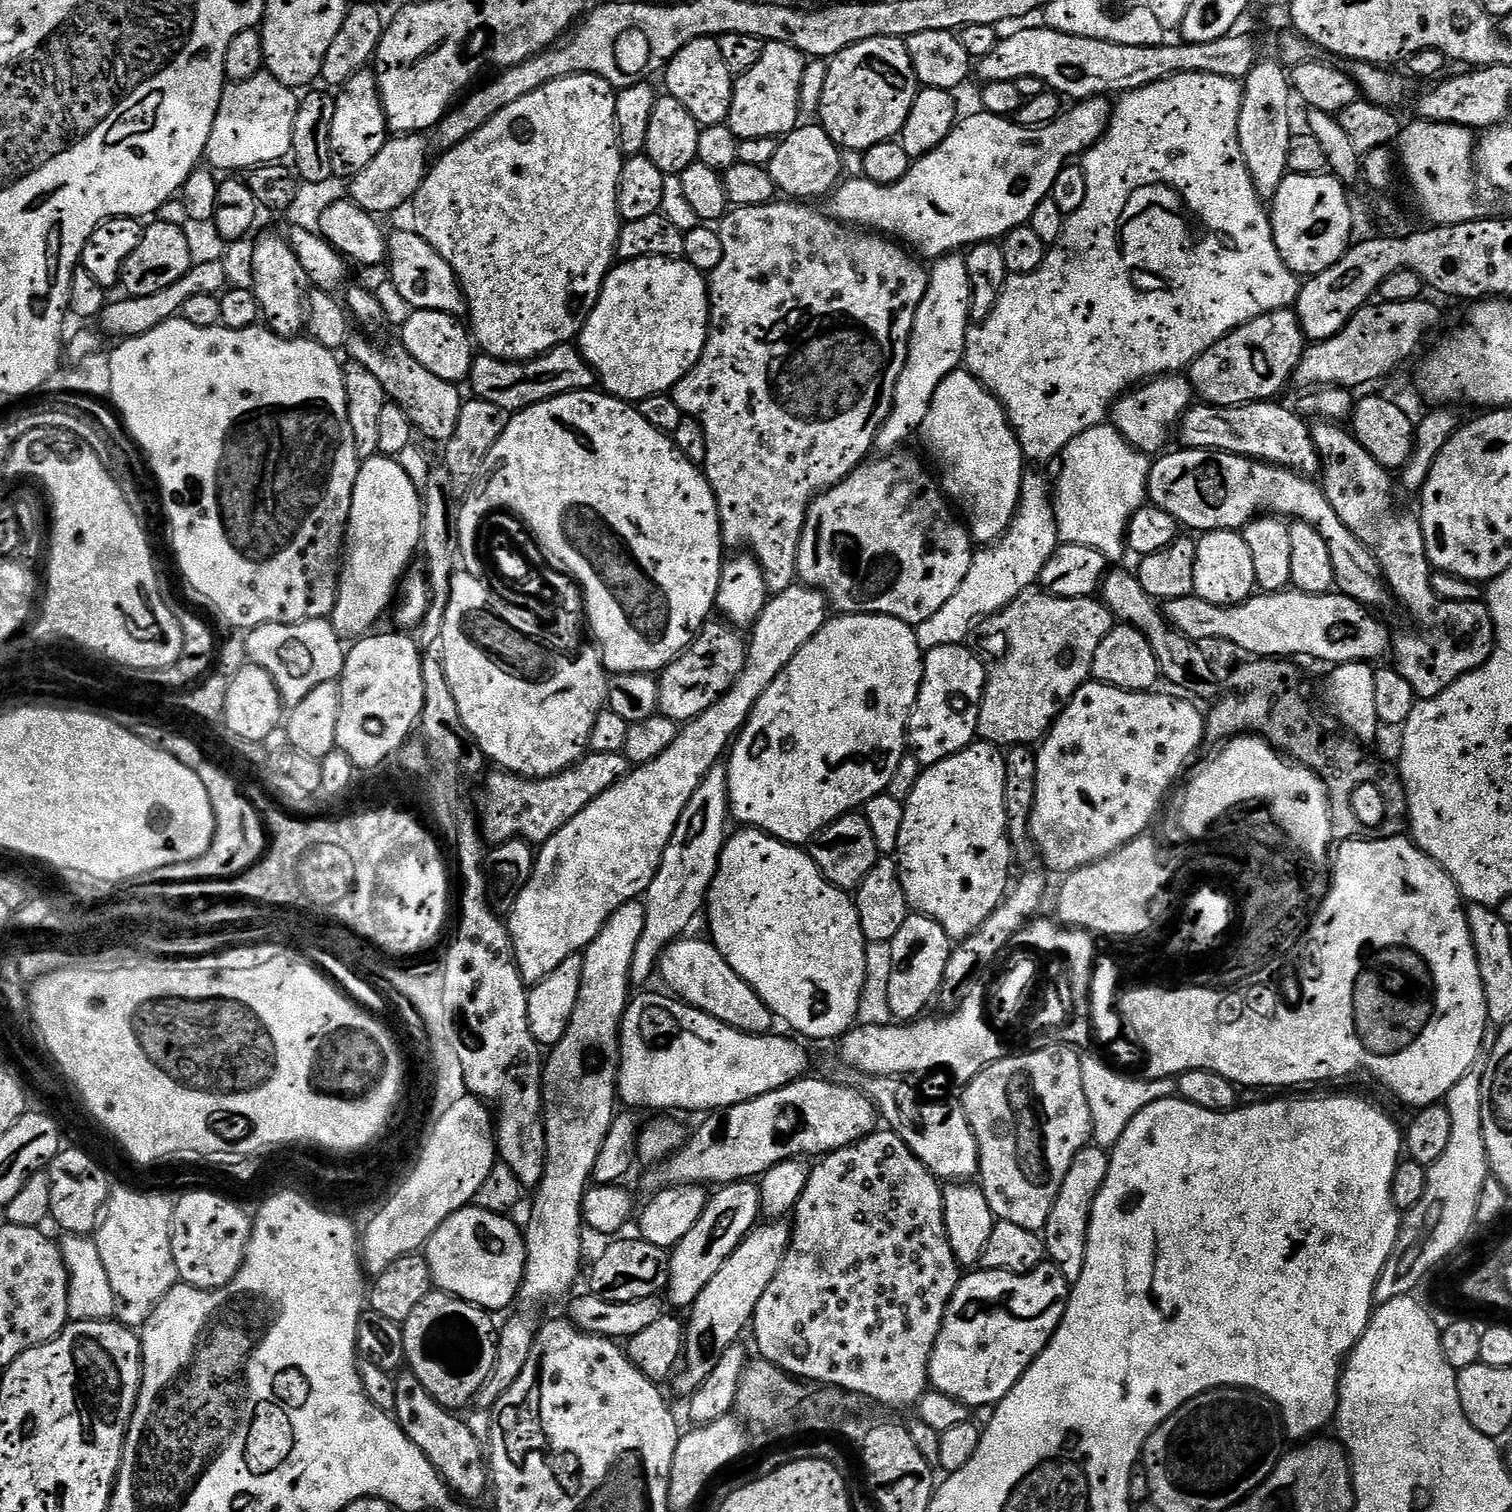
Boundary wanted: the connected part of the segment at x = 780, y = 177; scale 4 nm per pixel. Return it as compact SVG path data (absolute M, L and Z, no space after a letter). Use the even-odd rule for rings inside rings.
M808 122L808 125L797 126L777 143L776 153L768 163L768 173L772 176L777 189L788 198L808 198L804 196L827 197L841 183L840 176L841 149L826 134L819 123Z

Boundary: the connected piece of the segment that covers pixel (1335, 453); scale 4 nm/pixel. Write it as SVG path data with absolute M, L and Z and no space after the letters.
M1316 422L1311 425L1312 441L1320 455L1322 469L1322 487L1330 506L1334 506L1334 514L1346 522L1346 526L1361 540L1374 554L1380 564L1380 571L1384 573L1384 582L1392 590L1393 597L1400 600L1412 611L1416 624L1420 629L1417 632L1408 632L1405 636L1395 637L1396 661L1394 667L1406 682L1410 682L1413 697L1421 700L1433 700L1442 690L1446 690L1458 678L1470 674L1480 668L1490 658L1492 648L1496 644L1496 631L1492 615L1487 603L1480 600L1444 600L1434 594L1432 585L1433 567L1428 562L1424 535L1420 529L1419 519L1408 512L1392 512L1392 476L1389 469L1384 468L1360 445L1355 436L1347 427L1336 422Z

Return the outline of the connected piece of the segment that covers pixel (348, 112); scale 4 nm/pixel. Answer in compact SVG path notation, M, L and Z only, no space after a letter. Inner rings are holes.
M371 67L361 69L347 80L335 93L334 126L330 126L330 166L332 175L345 182L358 175L374 157L378 150L390 139L388 119L382 106L376 73Z

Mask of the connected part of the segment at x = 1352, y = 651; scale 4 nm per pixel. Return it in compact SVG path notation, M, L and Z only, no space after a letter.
M1285 590L1283 592L1266 592L1263 594L1254 594L1249 600L1244 600L1240 604L1232 604L1228 608L1218 606L1214 602L1206 602L1196 595L1187 596L1186 598L1174 598L1173 600L1163 601L1162 611L1167 618L1168 623L1172 625L1176 631L1180 632L1186 638L1197 642L1205 642L1204 640L1225 640L1228 644L1233 644L1236 648L1241 648L1242 651L1248 652L1252 658L1300 658L1296 656L1309 656L1312 660L1321 660L1327 666L1335 666L1337 664L1362 664L1365 662L1376 662L1376 659L1383 654L1384 651L1389 651L1390 636L1388 640L1388 632L1375 620L1373 613L1365 608L1363 604L1359 604L1354 598L1349 596L1341 596L1339 591L1323 592L1322 594L1306 594L1305 592L1297 592L1295 590Z

